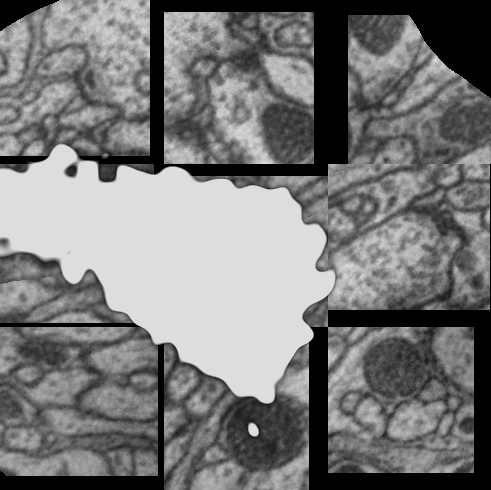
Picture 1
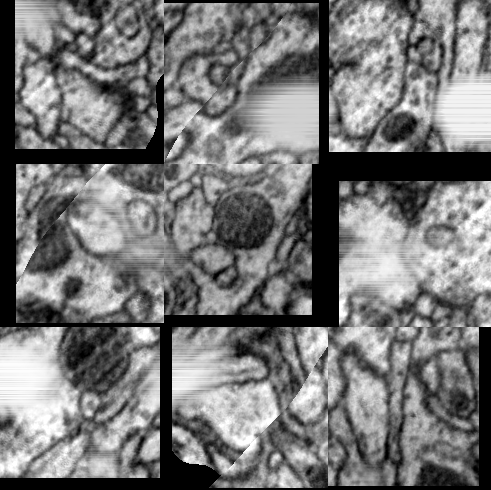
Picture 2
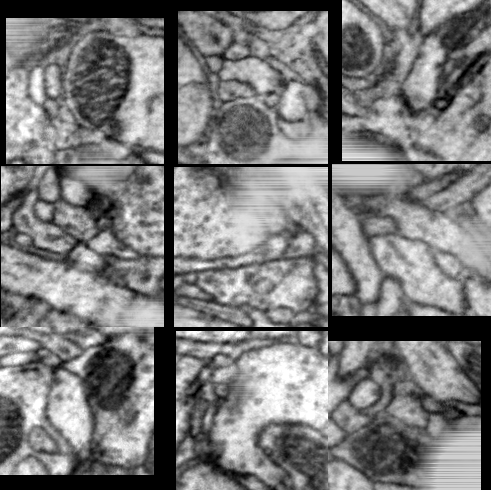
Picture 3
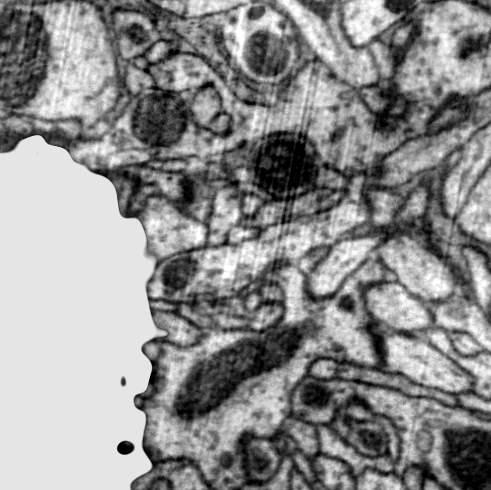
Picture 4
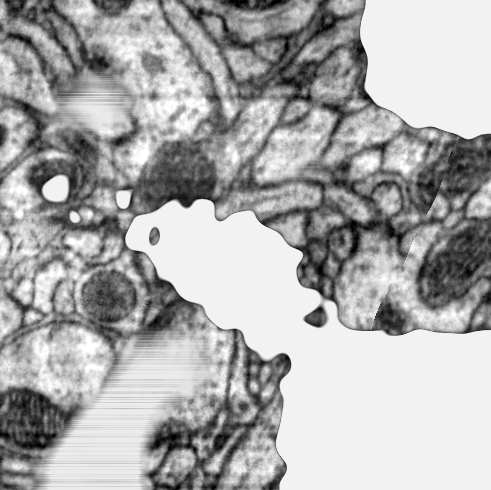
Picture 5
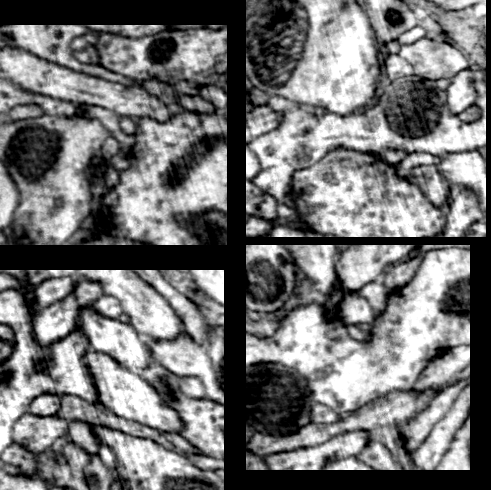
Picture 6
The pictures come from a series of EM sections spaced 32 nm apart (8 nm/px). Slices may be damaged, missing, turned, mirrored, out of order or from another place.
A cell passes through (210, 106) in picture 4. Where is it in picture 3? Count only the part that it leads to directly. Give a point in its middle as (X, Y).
(292, 109)

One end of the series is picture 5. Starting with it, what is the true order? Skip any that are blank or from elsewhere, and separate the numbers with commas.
5, 3, 1, 6, 2, 4

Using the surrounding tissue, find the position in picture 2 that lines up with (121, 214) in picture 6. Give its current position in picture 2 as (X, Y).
(389, 212)

